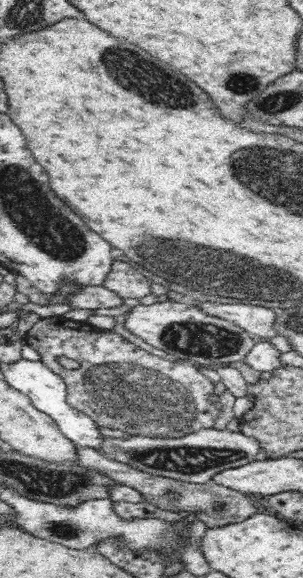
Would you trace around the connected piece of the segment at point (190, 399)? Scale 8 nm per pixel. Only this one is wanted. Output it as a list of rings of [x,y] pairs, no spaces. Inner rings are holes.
[[[53,316],[40,318],[32,328],[24,336],[25,343],[33,347],[42,357],[41,361],[44,362],[51,370],[58,372],[60,377],[63,377],[65,384],[67,385],[67,401],[69,404],[77,410],[89,415],[94,423],[98,426],[110,427],[112,429],[120,429],[132,435],[142,434],[142,436],[149,437],[180,437],[190,433],[192,431],[198,431],[198,429],[212,428],[214,427],[214,421],[217,420],[219,410],[216,408],[214,402],[210,401],[210,395],[213,394],[214,383],[212,383],[206,376],[200,373],[198,368],[195,368],[192,364],[182,362],[170,362],[162,357],[149,354],[145,350],[142,350],[138,346],[126,342],[120,335],[113,331],[100,330],[87,324],[85,322],[79,322],[74,319],[68,319],[64,316]],[[61,355],[70,359],[74,359],[79,363],[78,369],[65,369],[58,362],[57,358]]]

